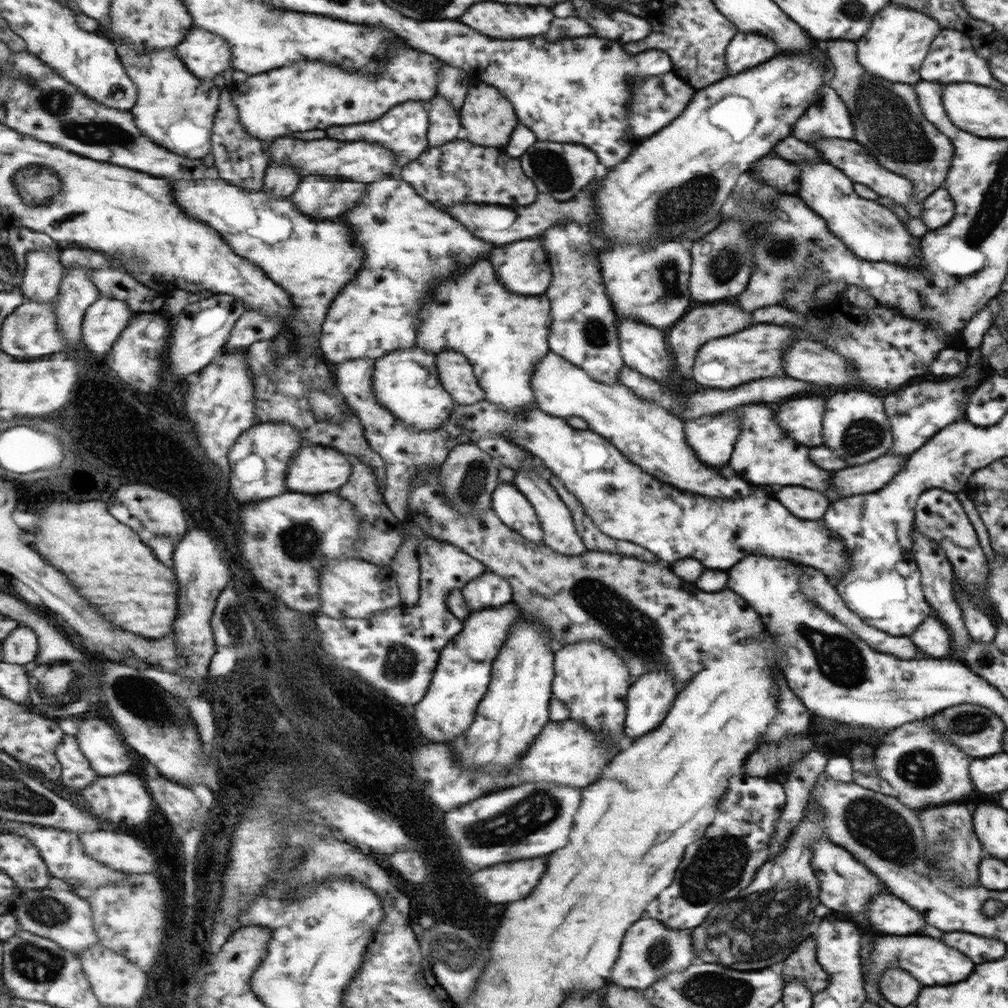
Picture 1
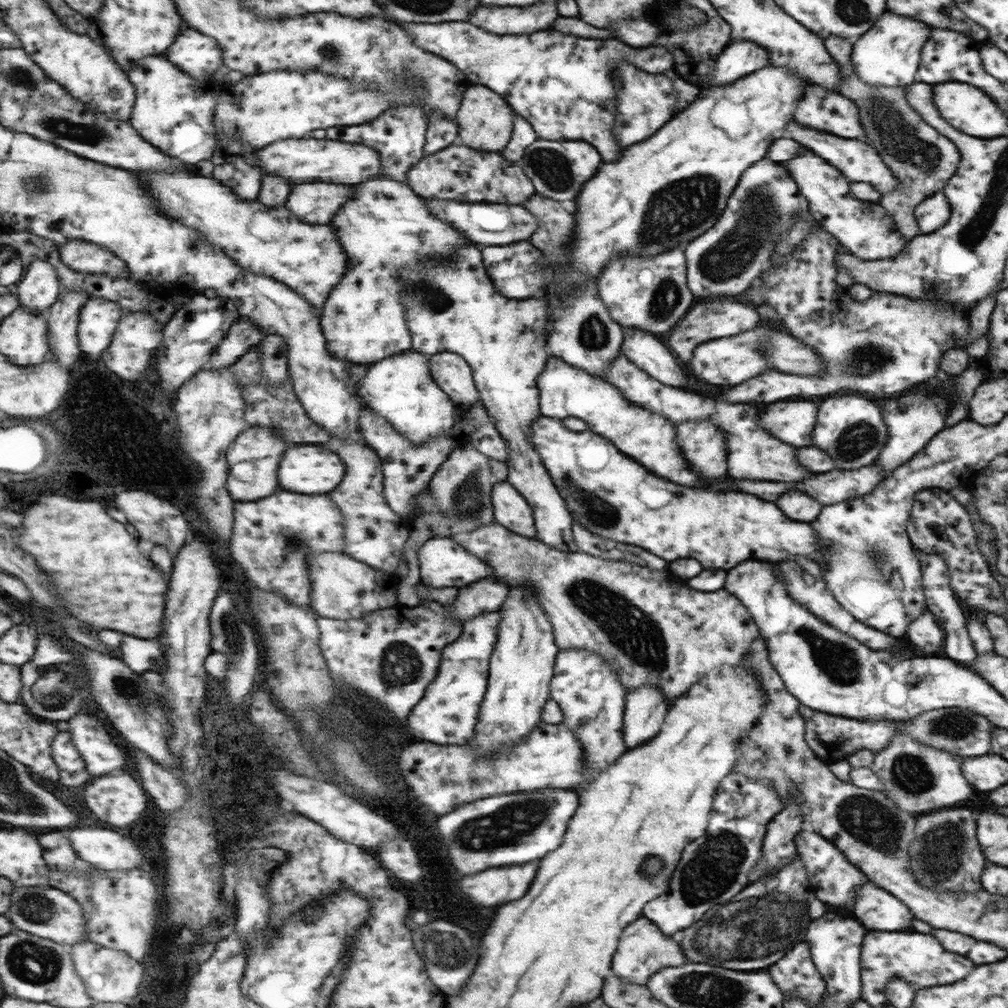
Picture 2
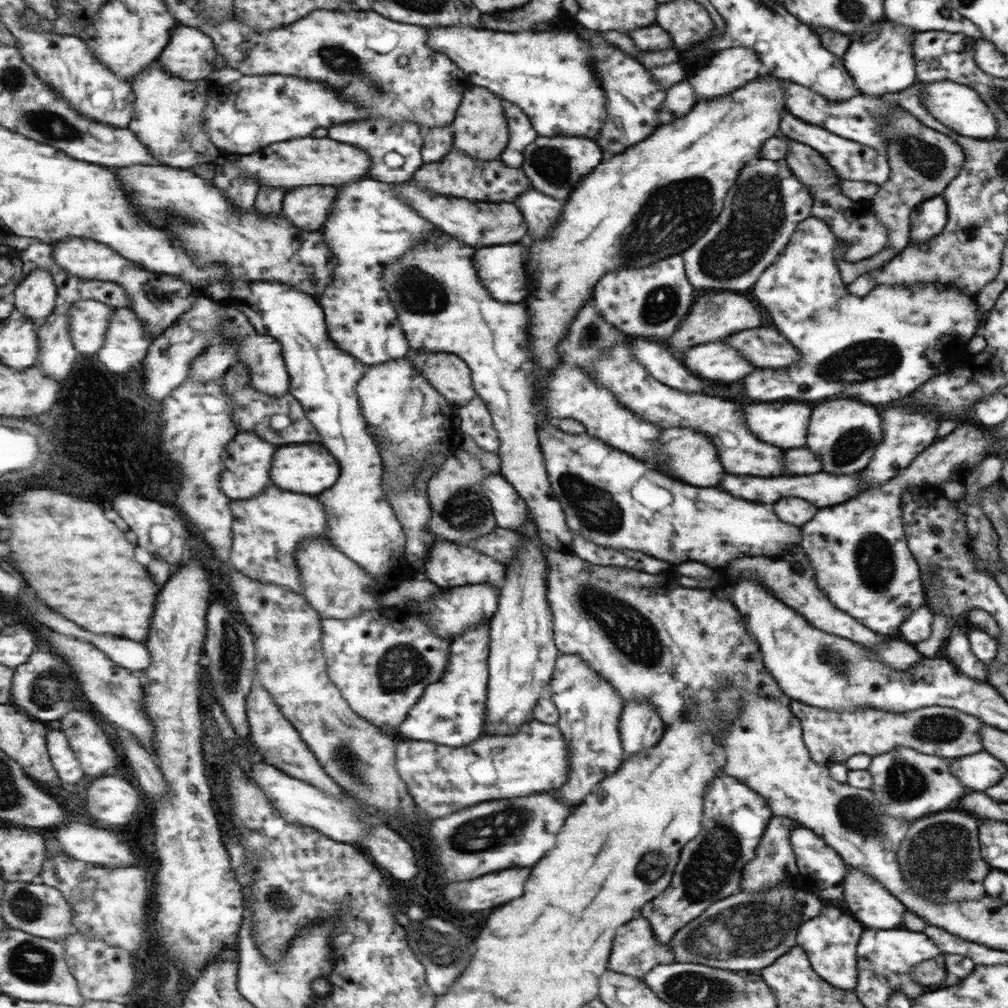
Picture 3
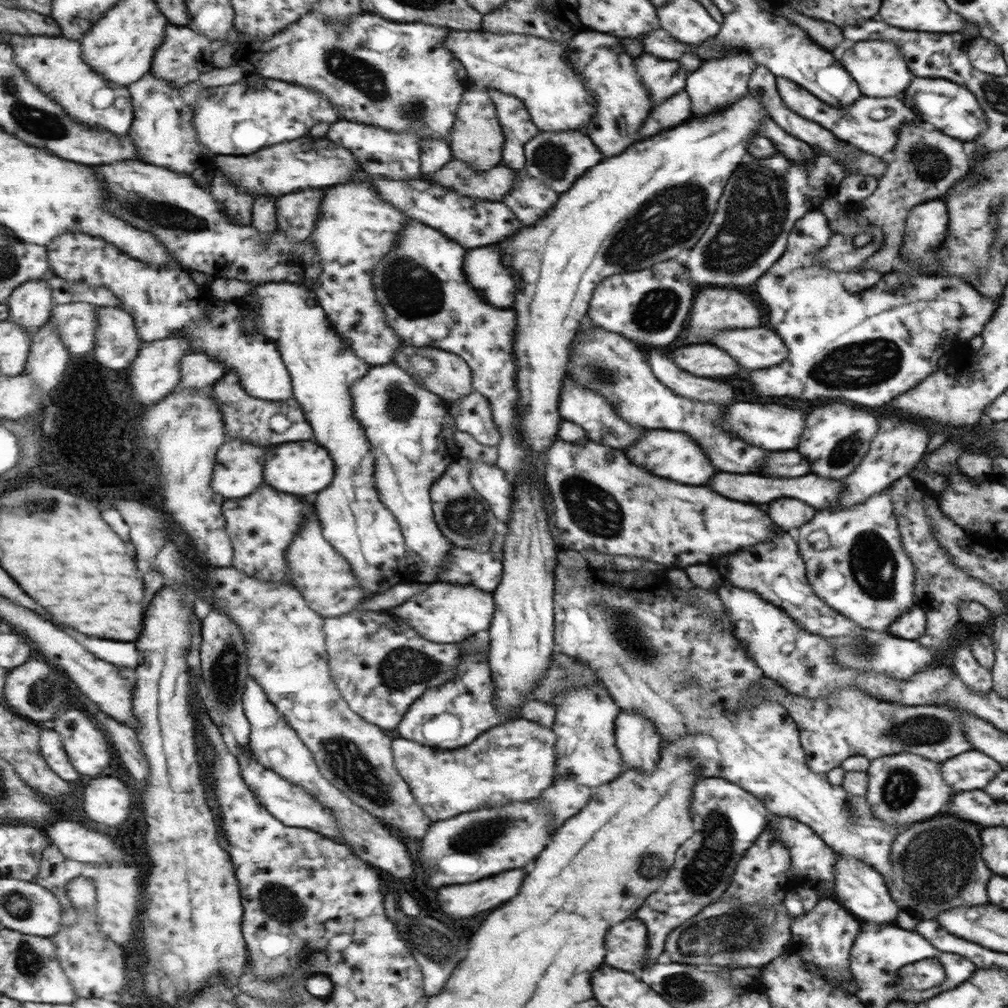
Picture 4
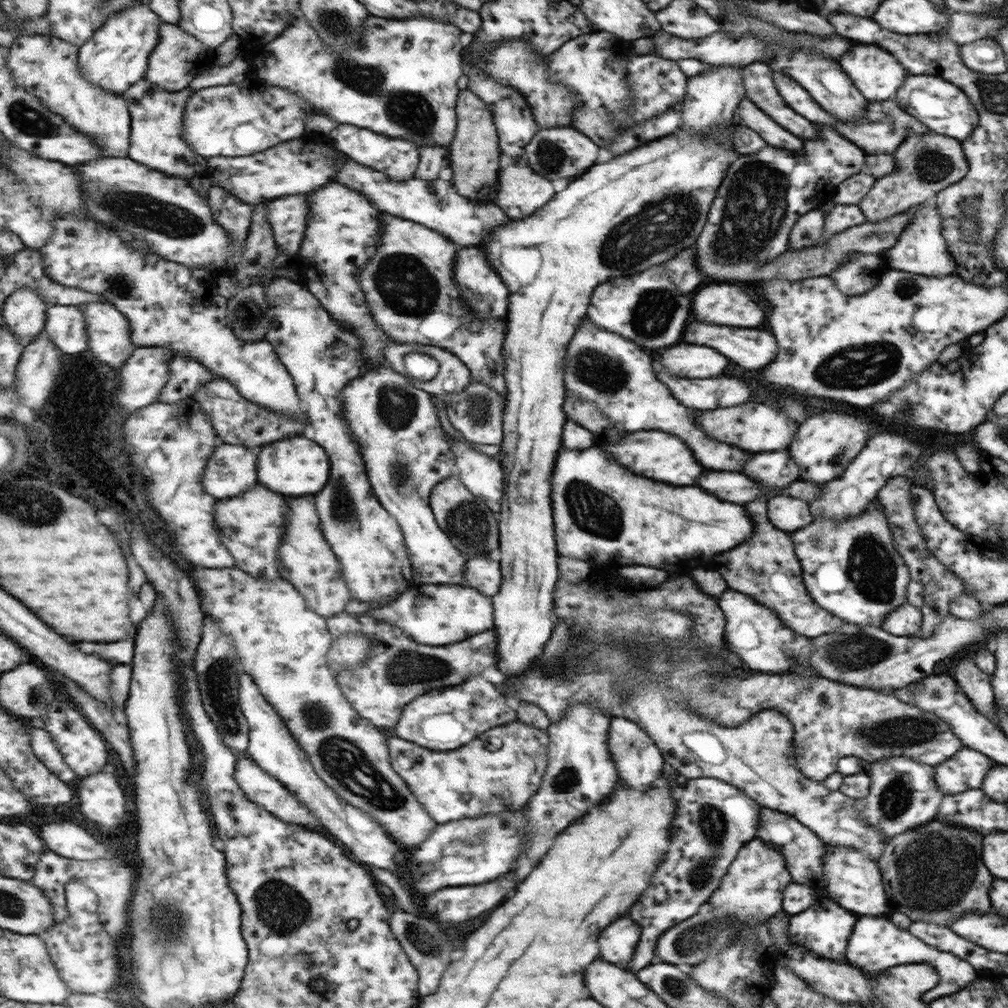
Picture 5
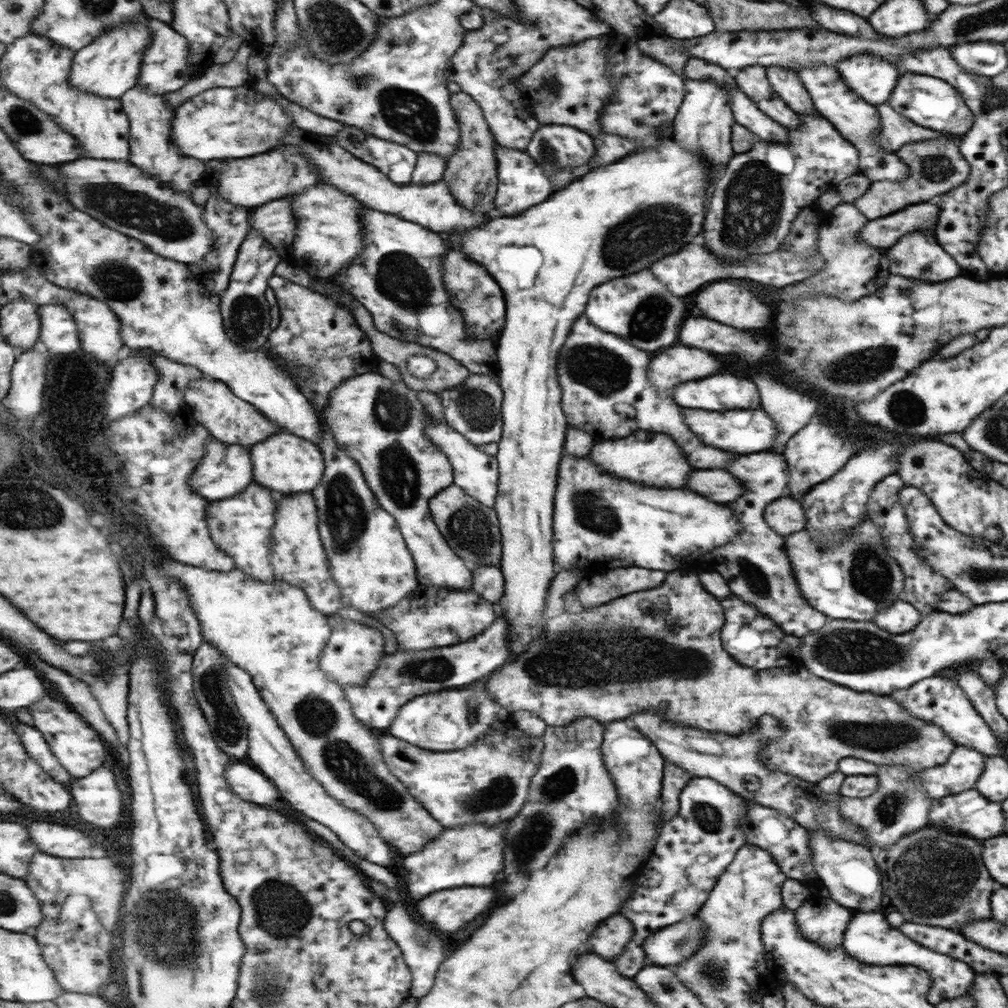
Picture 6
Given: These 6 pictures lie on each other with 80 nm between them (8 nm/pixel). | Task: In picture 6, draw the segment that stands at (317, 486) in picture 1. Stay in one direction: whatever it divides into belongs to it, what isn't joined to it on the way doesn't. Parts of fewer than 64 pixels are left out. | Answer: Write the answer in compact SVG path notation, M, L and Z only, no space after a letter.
M287 432L270 436L265 442L255 444L251 456L255 456L255 480L271 490L285 494L311 492L321 484L321 478L325 474L325 460L321 450L309 440Z

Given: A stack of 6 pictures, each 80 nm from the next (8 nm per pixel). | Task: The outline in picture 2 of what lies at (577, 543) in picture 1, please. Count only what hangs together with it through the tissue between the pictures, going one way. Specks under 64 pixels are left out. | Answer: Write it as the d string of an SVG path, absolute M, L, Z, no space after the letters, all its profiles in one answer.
M475 246L463 248L459 256L432 261L429 259L418 267L407 267L401 272L403 279L403 296L401 305L407 311L407 322L411 331L414 346L413 350L423 355L439 355L443 352L453 352L465 358L474 371L474 381L478 385L481 402L489 415L497 421L500 437L504 440L507 449L507 458L504 462L507 467L505 481L512 485L527 500L533 511L533 520L537 528L534 536L539 542L550 545L561 552L574 553L578 551L573 537L573 520L565 500L557 491L551 476L542 464L534 443L530 440L530 426L541 415L538 408L537 378L541 374L549 357L546 349L548 306L539 298L527 300L507 300L499 296L495 290L485 264L481 250Z

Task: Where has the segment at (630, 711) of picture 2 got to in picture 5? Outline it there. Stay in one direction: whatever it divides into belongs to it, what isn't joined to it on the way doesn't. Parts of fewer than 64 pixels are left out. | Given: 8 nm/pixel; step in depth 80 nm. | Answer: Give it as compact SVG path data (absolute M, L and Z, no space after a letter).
M617 715L610 720L609 726L609 753L614 758L615 769L618 770L618 780L623 782L631 793L645 793L651 788L653 780L659 778L663 767L663 756L658 745L639 728L638 724L627 720L626 717Z

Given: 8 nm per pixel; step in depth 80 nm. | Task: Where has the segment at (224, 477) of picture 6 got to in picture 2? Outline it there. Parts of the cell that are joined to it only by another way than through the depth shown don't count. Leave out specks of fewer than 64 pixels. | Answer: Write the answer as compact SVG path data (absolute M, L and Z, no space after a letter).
M253 426L243 431L238 439L231 444L229 454L227 454L230 463L228 488L231 496L235 496L235 500L241 500L241 502L251 502L251 500L259 500L259 498L275 494L281 488L279 476L277 476L279 464L281 464L283 452L289 446L291 444L287 444L283 440L279 428Z

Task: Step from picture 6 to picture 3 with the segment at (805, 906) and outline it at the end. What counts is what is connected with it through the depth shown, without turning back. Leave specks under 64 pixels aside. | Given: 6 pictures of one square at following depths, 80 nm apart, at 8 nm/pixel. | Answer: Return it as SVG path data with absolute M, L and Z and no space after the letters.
M825 903L817 916L804 918L799 923L795 945L806 952L810 967L823 980L831 983L835 988L853 991L857 986L857 954L855 952L863 931L861 923L857 924L853 918L845 916L839 908Z

